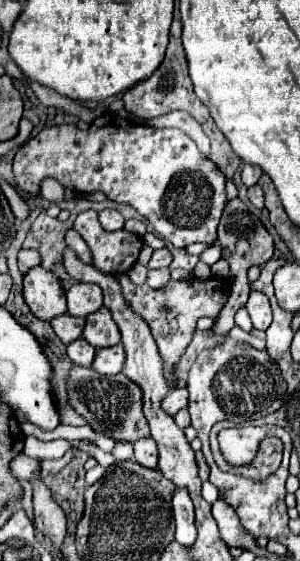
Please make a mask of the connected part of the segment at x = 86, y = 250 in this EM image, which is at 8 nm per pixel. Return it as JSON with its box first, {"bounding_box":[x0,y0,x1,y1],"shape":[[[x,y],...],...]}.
{"bounding_box":[66,229,92,265],"shape":[[[70,229],[70,231],[66,233],[66,245],[68,245],[68,247],[72,247],[84,263],[92,265],[92,253],[90,253],[90,247],[86,245],[86,241],[80,237],[80,233],[78,233],[78,231]]]}

